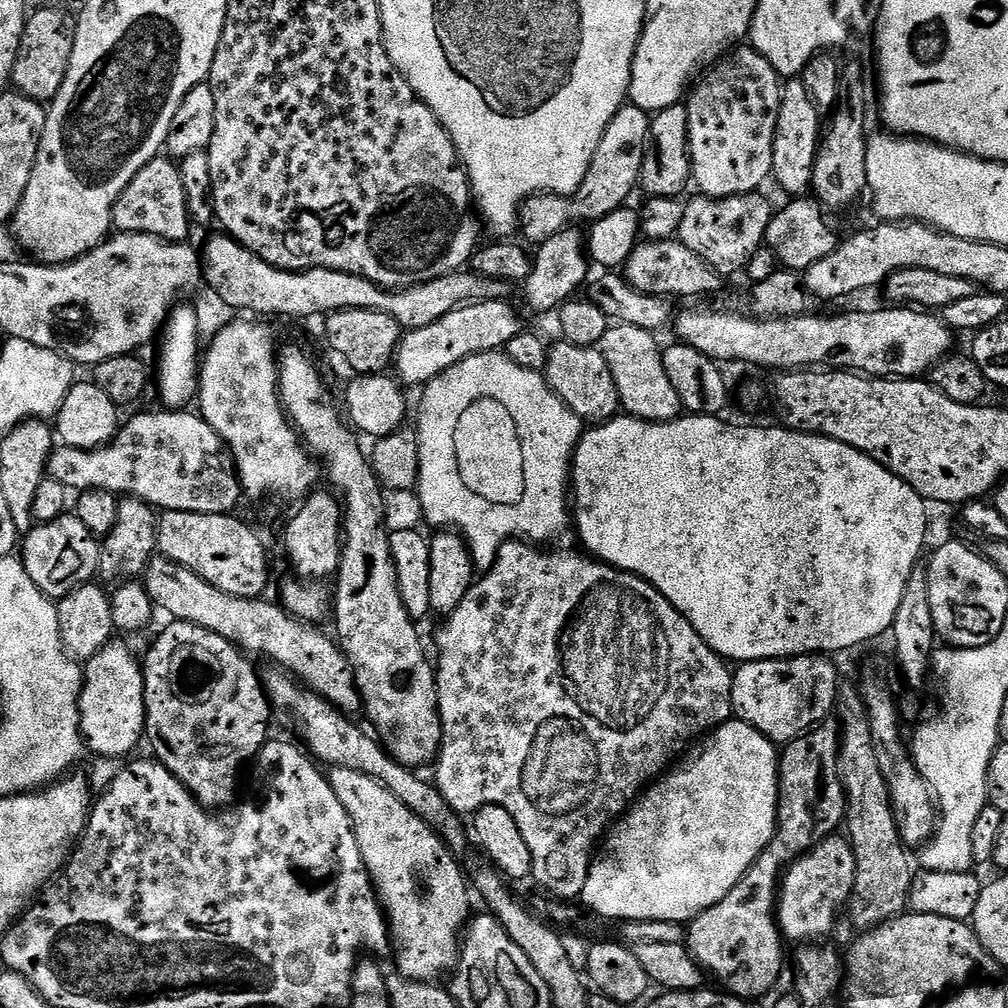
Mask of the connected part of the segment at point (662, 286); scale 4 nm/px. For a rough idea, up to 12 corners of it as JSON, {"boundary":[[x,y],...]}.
{"boundary":[[678,238],[645,239],[622,275],[651,296],[720,292],[725,277]]}

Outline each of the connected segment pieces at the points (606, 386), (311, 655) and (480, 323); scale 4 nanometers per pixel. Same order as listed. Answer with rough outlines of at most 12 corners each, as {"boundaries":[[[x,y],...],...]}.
{"boundaries":[[[552,344],[543,377],[589,425],[621,411],[599,347]],[[159,554],[157,609],[265,656],[345,714],[362,705],[331,635]],[[507,299],[479,300],[405,331],[394,357],[423,386],[522,330]]]}

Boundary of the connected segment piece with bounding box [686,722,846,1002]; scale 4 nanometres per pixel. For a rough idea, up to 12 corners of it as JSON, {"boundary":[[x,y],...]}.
{"boundary":[[838,728],[783,745],[776,833],[686,928],[696,963],[755,1002],[780,980],[780,881],[845,823]]}

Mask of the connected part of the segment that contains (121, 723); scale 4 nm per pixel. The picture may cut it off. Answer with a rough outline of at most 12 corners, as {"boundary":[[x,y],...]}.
{"boundary":[[109,641],[85,661],[80,735],[121,759],[143,741],[144,673]]}

